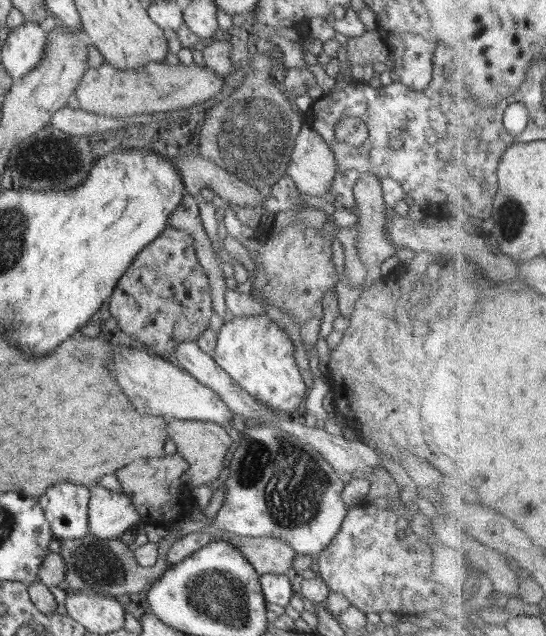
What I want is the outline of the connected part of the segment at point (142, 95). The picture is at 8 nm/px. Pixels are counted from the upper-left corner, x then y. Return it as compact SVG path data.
M152 61L139 69L114 69L105 63L98 68L89 67L78 82L73 96L76 105L84 112L112 117L130 117L142 113L160 111L178 111L184 107L202 108L222 90L224 76L208 67L194 63L186 66L181 62L176 65L166 61Z

